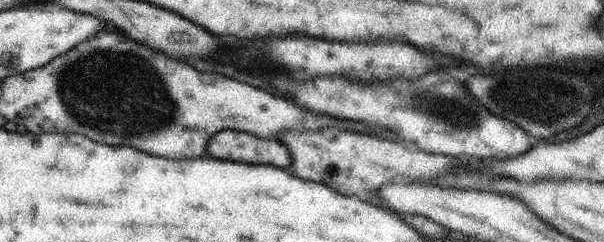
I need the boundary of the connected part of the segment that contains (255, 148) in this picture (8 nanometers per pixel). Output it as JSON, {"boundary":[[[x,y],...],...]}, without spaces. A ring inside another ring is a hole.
{"boundary":[[[236,130],[216,133],[208,141],[208,158],[224,159],[236,163],[266,163],[278,169],[290,170],[292,155],[277,139],[259,138]]]}

